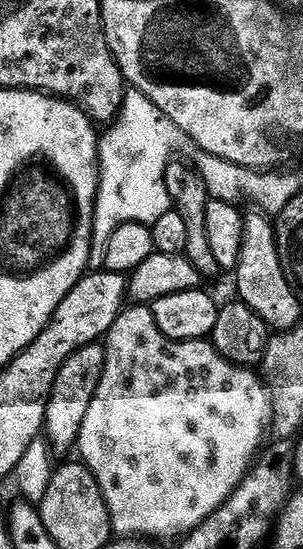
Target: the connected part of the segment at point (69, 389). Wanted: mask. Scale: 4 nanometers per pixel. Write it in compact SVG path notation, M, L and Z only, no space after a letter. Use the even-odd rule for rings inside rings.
M97 342L79 348L68 360L61 365L56 373L55 384L52 387L50 399L45 410L43 431L46 440L53 449L68 452L77 447L82 418L94 398L104 373L104 354L106 348L103 343Z

